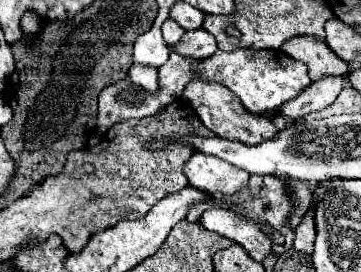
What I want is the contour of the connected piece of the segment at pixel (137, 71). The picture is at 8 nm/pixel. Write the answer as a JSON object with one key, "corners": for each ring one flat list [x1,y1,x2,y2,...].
{"corners":[[132,65,128,79,132,79,132,83,144,87,146,91,156,91,156,87,158,87,158,67]]}

